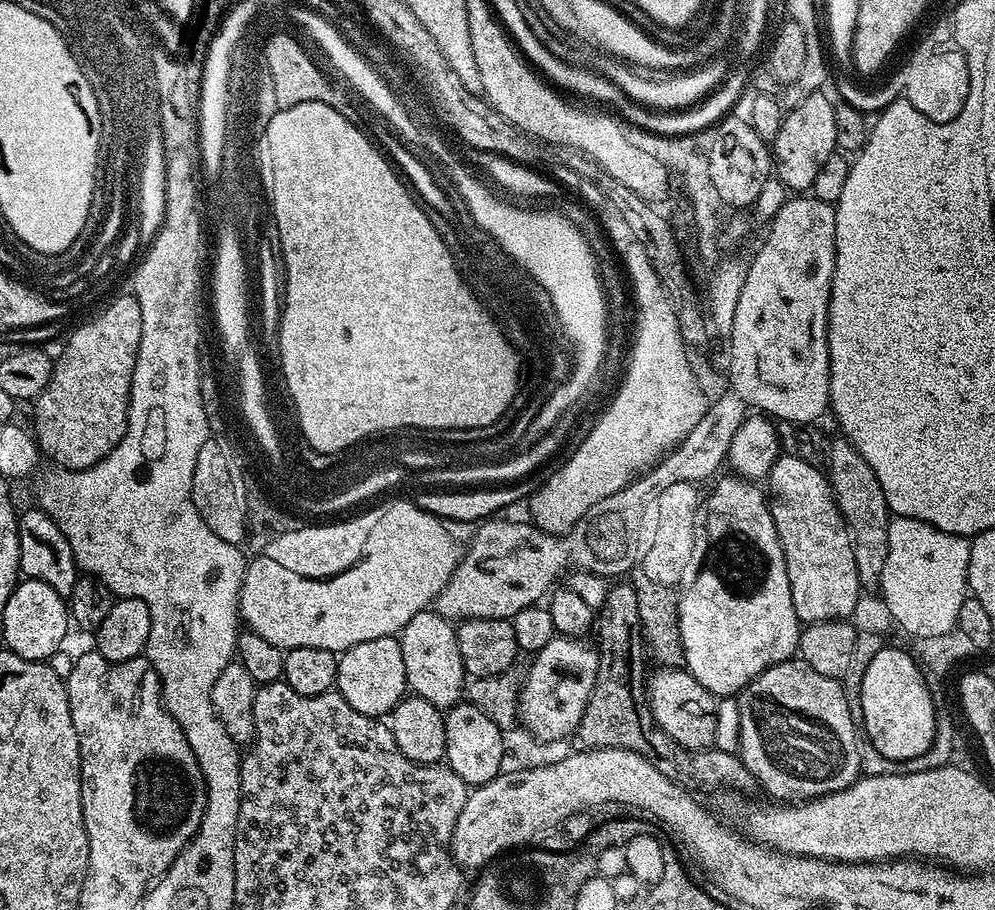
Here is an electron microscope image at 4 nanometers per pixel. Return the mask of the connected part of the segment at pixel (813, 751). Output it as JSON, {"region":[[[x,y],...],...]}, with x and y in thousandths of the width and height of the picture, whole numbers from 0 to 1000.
{"region":[[[797,723],[788,725],[784,730],[774,732],[766,741],[762,741],[762,745],[755,747],[742,763],[744,773],[745,798],[744,798],[744,820],[742,830],[746,838],[750,842],[750,846],[754,846],[757,858],[761,863],[764,862],[773,870],[775,878],[780,881],[803,881],[805,879],[816,879],[819,875],[833,875],[835,870],[844,870],[848,866],[859,862],[865,856],[864,848],[864,818],[860,814],[860,804],[862,809],[862,796],[856,792],[856,782],[858,787],[858,778],[852,775],[852,765],[848,762],[847,751],[838,745],[830,745],[830,741],[822,741],[822,736],[818,736],[808,725]]]}

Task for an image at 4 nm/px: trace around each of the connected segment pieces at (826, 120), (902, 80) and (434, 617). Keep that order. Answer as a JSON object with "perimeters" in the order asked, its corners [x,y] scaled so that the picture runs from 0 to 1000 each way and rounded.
{"perimeters":[[[[822,100],[810,108],[804,116],[789,122],[786,138],[774,155],[779,197],[784,198],[789,208],[800,213],[808,213],[815,208],[818,195],[822,192],[822,187],[826,187],[830,174],[841,166],[838,138],[840,114],[831,103],[831,100]]],[[[956,27],[939,30],[923,48],[915,64],[899,81],[895,98],[902,104],[915,103],[917,119],[939,134],[953,134],[962,129],[974,102],[974,75],[969,58],[959,52]]],[[[427,670],[416,675],[416,679],[408,684],[400,702],[404,710],[404,729],[408,732],[410,756],[417,764],[428,767],[428,771],[436,771],[436,776],[443,780],[463,773],[468,760],[468,740],[455,682],[437,670]]]]}

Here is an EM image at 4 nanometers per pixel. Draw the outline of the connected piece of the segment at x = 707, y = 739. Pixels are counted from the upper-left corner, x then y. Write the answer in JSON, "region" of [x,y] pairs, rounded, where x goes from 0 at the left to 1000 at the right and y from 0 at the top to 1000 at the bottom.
{"region":[[[666,732],[658,735],[652,747],[649,747],[649,764],[655,788],[659,797],[677,815],[681,815],[692,824],[712,824],[719,815],[721,801],[721,766],[710,758],[686,733],[669,734]]]}

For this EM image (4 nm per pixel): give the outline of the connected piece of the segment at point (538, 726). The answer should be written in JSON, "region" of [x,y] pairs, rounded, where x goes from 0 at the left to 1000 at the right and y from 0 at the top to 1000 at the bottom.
{"region":[[[560,697],[553,705],[549,705],[549,710],[545,710],[543,716],[538,718],[536,725],[539,726],[536,727],[531,744],[528,742],[523,753],[523,786],[521,788],[522,795],[536,810],[543,813],[571,811],[583,797],[583,790],[589,780],[589,771],[593,771],[593,763],[597,758],[603,723],[602,715],[596,709],[594,712],[593,709],[587,707],[591,705],[577,699]]]}

